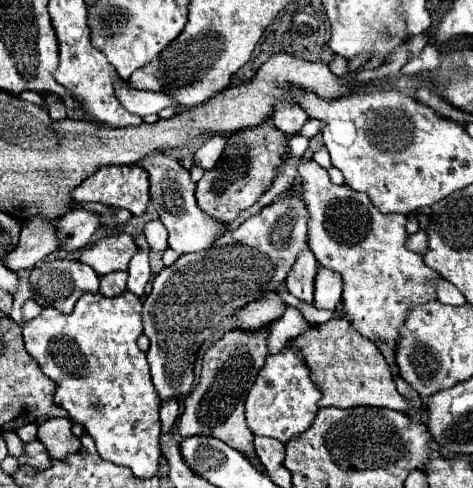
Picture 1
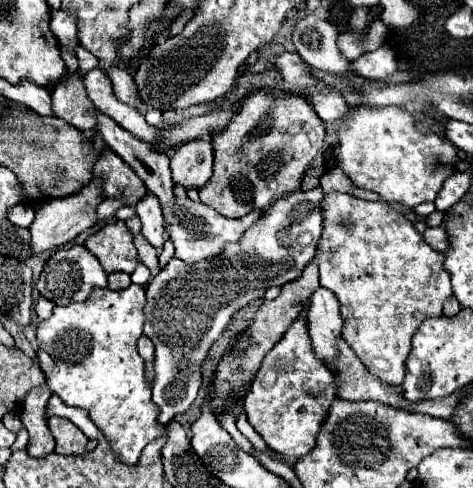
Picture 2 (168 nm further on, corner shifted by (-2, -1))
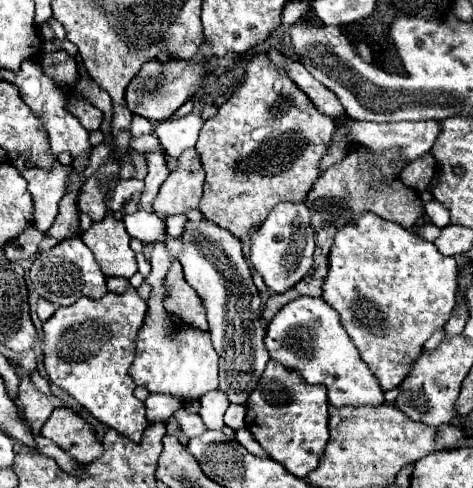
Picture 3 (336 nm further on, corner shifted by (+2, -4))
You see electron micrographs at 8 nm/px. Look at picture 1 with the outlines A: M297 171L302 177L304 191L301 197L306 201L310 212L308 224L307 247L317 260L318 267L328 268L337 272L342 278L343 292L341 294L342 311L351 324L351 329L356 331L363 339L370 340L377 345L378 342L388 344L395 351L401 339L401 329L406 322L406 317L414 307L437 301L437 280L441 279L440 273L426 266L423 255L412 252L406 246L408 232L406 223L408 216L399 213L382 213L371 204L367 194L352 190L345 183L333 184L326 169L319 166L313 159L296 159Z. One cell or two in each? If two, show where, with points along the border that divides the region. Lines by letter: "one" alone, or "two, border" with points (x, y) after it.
A: one

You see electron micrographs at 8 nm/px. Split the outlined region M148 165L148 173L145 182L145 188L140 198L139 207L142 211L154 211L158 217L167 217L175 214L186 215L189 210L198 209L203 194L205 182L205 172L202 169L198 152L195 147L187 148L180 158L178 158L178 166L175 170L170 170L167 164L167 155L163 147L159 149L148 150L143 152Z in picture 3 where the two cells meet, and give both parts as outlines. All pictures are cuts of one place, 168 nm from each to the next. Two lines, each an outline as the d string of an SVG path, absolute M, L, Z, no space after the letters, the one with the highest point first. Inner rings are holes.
M163 147L144 151L143 156L148 165L148 173L146 178L143 178L145 188L140 198L139 207L142 211L152 212L152 202L155 201L156 194L158 194L160 187L162 187L162 183L170 175L171 170L167 164L167 155Z
M195 147L187 148L177 163L178 166L170 171L152 202L153 211L158 217L186 215L189 210L199 208L205 172Z

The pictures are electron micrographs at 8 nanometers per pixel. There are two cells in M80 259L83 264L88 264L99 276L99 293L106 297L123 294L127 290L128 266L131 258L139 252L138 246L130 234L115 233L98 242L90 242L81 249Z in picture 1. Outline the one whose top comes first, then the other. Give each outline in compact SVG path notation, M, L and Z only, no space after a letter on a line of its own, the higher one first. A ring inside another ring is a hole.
M115 233L98 242L90 242L81 249L80 259L88 264L98 276L115 271L128 271L131 258L139 252L130 234Z
M115 271L99 277L99 293L106 297L123 294L127 290L127 271Z

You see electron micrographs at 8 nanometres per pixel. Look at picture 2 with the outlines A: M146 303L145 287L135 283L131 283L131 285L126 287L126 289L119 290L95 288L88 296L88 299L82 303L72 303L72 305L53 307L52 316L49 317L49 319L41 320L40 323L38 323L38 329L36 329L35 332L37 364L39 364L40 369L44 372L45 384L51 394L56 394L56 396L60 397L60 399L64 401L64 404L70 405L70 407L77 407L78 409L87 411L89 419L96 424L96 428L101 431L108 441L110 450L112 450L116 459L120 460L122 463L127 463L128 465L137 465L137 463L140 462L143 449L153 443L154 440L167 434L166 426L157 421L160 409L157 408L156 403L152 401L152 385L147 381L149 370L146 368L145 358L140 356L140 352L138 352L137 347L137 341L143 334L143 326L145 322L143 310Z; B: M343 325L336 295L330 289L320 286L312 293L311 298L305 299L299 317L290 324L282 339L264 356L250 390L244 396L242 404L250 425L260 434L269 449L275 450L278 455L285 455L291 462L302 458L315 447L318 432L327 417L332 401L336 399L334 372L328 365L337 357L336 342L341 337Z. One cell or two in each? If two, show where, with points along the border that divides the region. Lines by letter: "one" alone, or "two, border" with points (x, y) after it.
A: one
B: two, border (309, 298), (308, 308), (304, 313), (307, 333), (311, 341), (312, 351), (327, 365)

